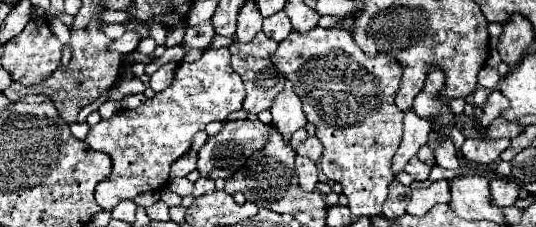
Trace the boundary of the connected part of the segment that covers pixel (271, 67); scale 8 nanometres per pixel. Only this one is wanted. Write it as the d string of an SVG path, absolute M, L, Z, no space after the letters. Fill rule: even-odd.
M257 32L257 36L247 42L247 44L239 44L239 42L233 42L229 46L229 52L231 52L231 66L233 70L243 78L245 82L245 88L247 88L247 98L245 98L245 104L243 108L247 112L253 112L253 114L259 114L261 110L267 110L271 108L271 100L283 90L285 86L285 78L281 76L281 72L277 72L275 64L271 62L271 54L277 50L277 42L273 38L267 38L263 32Z

